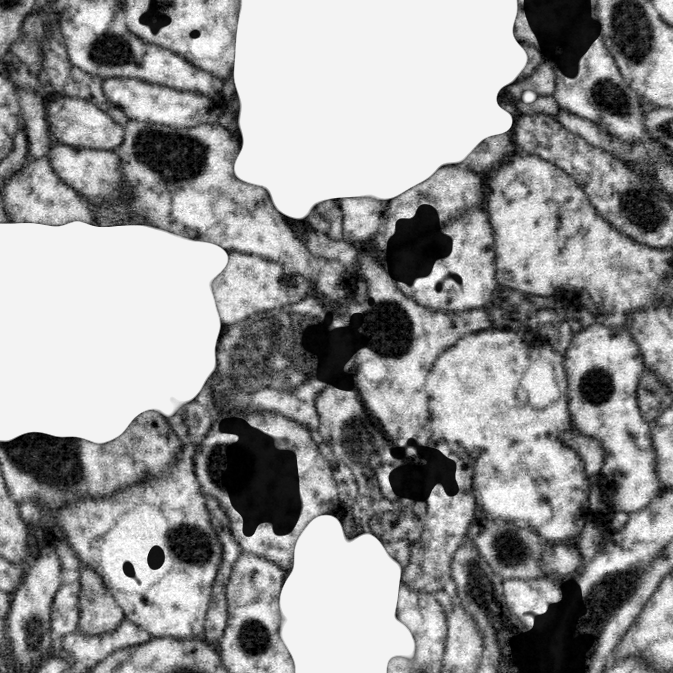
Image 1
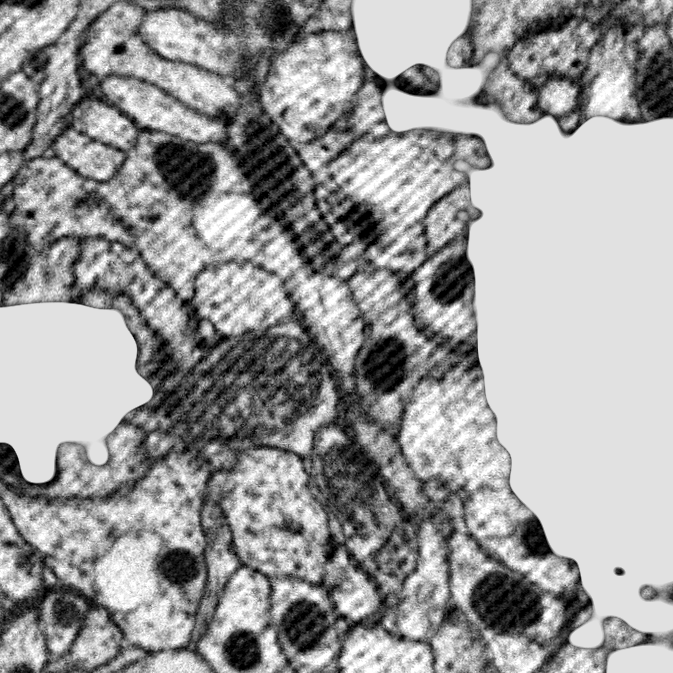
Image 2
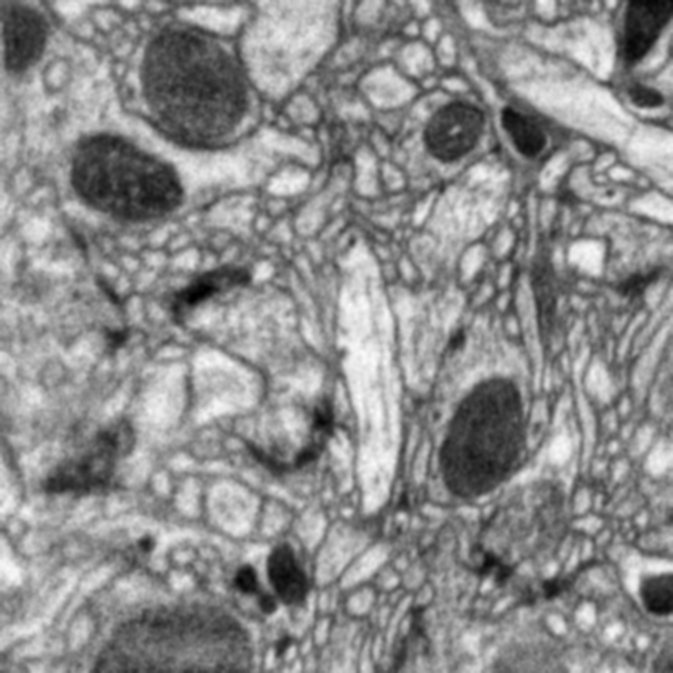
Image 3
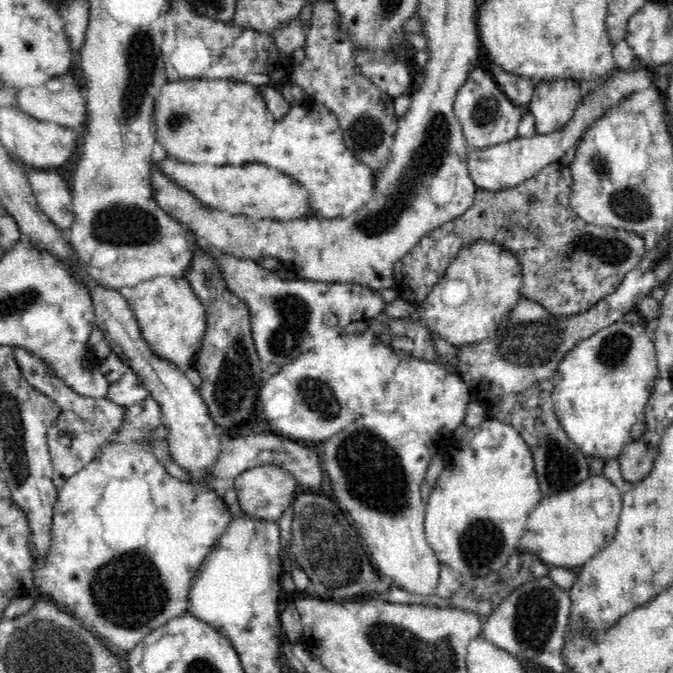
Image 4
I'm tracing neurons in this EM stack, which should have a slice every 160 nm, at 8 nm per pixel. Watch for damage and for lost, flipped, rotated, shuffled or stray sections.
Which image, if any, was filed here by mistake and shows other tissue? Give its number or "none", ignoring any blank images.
3

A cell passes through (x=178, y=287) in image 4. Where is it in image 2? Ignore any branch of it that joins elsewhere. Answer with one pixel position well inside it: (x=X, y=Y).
(x=240, y=296)

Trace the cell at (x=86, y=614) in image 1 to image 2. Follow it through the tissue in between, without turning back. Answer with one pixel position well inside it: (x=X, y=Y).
(x=99, y=641)

